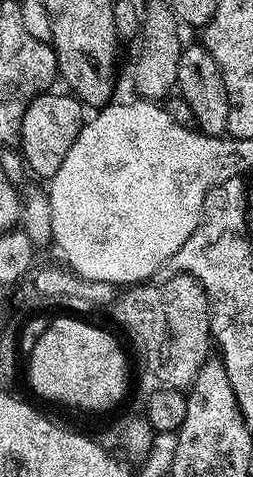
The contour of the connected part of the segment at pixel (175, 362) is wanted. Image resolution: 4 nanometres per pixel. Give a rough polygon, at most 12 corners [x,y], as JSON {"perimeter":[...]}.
{"perimeter":[[190,273],[123,290],[145,367],[184,391],[210,357],[208,296]]}

